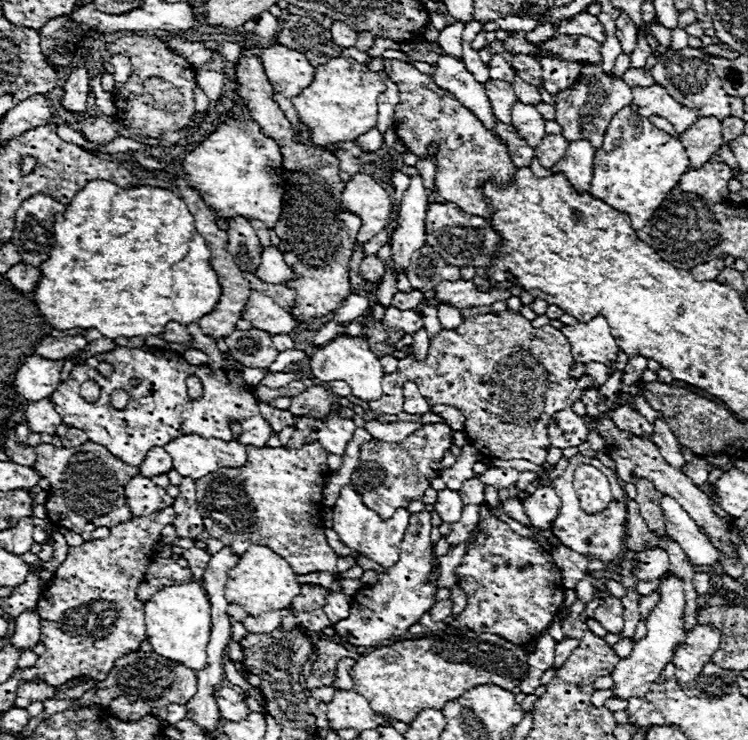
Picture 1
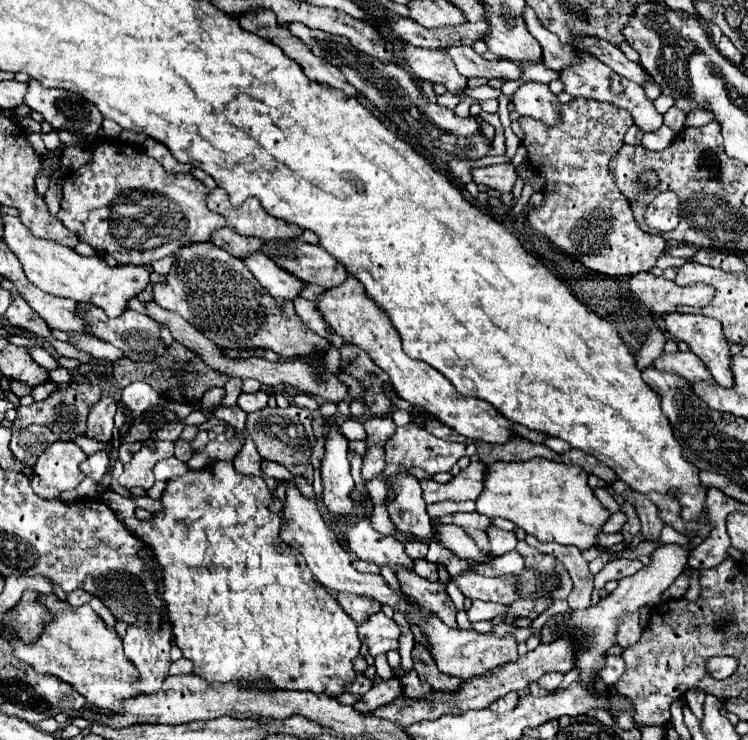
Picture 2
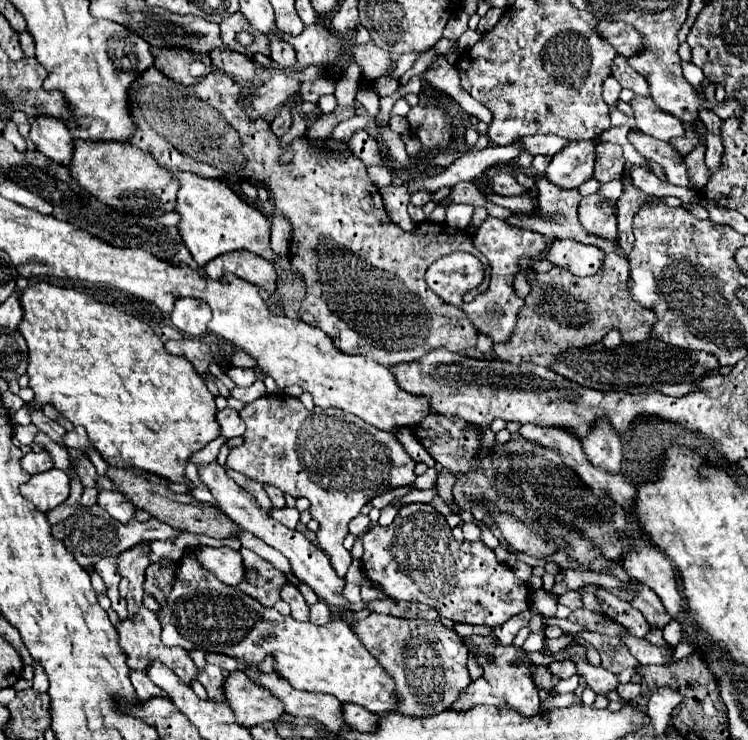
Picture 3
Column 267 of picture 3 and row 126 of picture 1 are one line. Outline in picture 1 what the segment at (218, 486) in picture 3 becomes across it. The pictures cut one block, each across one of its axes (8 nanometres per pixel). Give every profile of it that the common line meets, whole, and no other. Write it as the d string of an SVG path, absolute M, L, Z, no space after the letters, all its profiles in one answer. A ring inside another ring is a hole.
M516 102L512 106L510 118L512 118L512 126L514 126L516 134L520 138L524 138L528 146L540 144L540 140L546 136L546 132L544 132L544 118L538 114L538 110L534 106Z

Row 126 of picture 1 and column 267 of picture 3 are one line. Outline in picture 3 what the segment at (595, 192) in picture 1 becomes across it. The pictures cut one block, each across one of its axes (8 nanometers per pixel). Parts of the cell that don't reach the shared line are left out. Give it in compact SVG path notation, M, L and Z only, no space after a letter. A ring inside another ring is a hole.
M184 556L178 562L176 570L176 584L168 596L168 604L158 612L162 624L162 640L168 646L180 646L184 650L202 650L206 654L226 654L236 660L244 660L250 664L260 664L268 654L274 658L274 672L290 682L296 690L306 692L322 692L332 694L340 702L358 704L374 714L380 712L394 712L398 706L398 698L394 692L392 676L380 668L378 660L364 648L360 638L344 620L330 620L324 626L314 626L310 622L298 622L292 616L282 616L274 608L264 608L252 596L228 586L212 572L204 572L200 564L196 564L196 556Z

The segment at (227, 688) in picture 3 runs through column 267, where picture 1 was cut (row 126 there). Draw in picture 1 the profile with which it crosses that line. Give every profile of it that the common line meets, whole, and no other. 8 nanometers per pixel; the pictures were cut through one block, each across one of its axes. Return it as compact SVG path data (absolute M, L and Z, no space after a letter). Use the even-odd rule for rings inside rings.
M714 116L698 118L684 134L680 134L680 142L692 160L692 168L700 168L706 164L712 154L716 154L722 142L722 126Z

